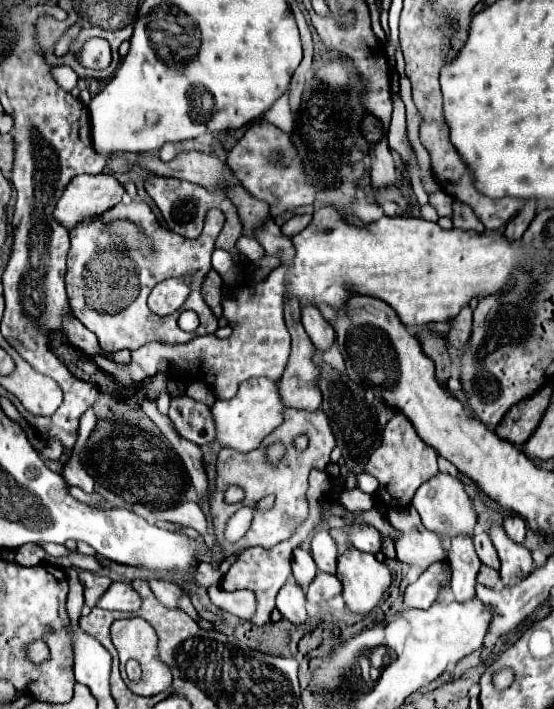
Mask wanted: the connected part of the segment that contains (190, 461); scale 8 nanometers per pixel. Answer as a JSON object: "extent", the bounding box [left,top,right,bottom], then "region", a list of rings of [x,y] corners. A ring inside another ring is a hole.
{"extent":[142,400,208,496],"region":[[[142,400],[142,410],[148,414],[148,418],[162,430],[162,434],[168,438],[168,442],[174,446],[176,454],[182,458],[190,478],[192,478],[192,484],[196,488],[196,492],[200,496],[206,496],[208,494],[208,478],[206,478],[206,472],[204,472],[204,466],[202,466],[202,452],[196,444],[184,440],[182,436],[178,436],[178,432],[174,430],[174,426],[170,424],[170,418],[168,416],[162,416],[156,408],[156,402],[154,400]]]}

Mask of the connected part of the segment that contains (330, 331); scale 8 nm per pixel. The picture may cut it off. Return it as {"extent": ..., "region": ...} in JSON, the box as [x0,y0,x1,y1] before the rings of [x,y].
{"extent":[302,306,336,352],"region":[[[304,306],[302,308],[302,324],[304,324],[304,330],[306,334],[310,336],[312,344],[324,352],[326,348],[332,348],[334,340],[336,340],[336,334],[334,334],[334,328],[322,318],[320,310],[314,308],[314,306]]]}

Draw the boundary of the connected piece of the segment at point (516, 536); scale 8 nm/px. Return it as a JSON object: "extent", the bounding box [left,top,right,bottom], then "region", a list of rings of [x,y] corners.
{"extent":[502,516,526,544],"region":[[[508,516],[508,518],[504,518],[502,526],[504,526],[508,538],[512,538],[516,544],[522,544],[522,540],[526,536],[526,522],[520,516]]]}

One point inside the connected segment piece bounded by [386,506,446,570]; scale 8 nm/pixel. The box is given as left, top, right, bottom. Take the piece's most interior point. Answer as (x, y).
(417, 546)

